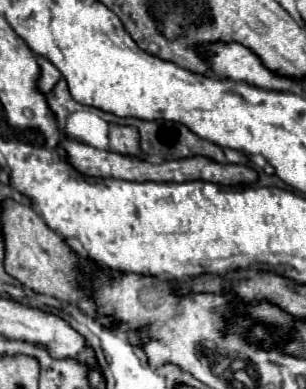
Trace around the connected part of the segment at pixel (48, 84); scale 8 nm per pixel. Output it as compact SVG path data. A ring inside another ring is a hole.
M37 57L37 63L39 63L39 67L41 67L39 89L41 89L41 93L49 93L49 91L53 89L53 85L59 81L61 73L59 73L57 67L55 67L49 59L45 59L45 57Z

